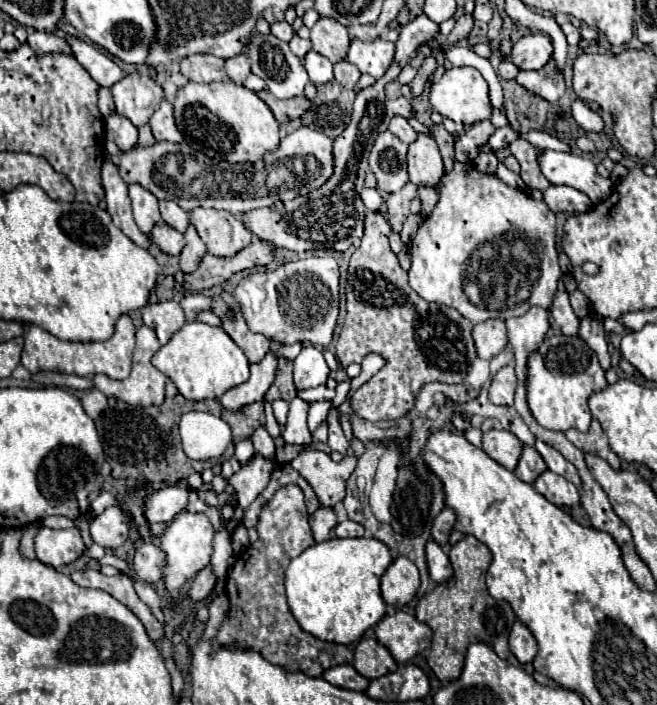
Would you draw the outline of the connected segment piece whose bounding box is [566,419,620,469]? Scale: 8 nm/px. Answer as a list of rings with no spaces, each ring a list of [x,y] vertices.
[[[592,419],[592,425],[586,433],[578,431],[578,429],[568,429],[566,431],[566,437],[568,441],[572,441],[578,449],[582,449],[584,453],[592,453],[592,455],[598,455],[602,459],[606,459],[614,469],[620,469],[620,459],[618,455],[610,449],[608,445],[608,437],[606,433],[602,431],[600,423],[596,419]]]

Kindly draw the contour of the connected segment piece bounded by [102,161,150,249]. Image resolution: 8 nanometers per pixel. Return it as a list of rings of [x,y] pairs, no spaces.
[[[104,161],[102,165],[102,185],[106,191],[108,213],[114,219],[116,227],[120,227],[136,245],[146,249],[150,245],[150,239],[144,237],[144,233],[140,233],[138,225],[132,219],[128,185],[124,185],[122,177],[118,175],[118,167],[112,161]]]

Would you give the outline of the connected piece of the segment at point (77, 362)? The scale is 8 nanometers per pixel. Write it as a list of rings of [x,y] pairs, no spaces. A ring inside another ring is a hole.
[[[122,315],[118,319],[116,333],[102,343],[72,343],[72,341],[60,341],[48,331],[44,331],[38,325],[28,325],[24,333],[24,349],[22,349],[22,365],[30,373],[38,371],[60,371],[60,373],[72,373],[80,377],[92,377],[96,373],[104,373],[110,379],[126,379],[130,375],[132,367],[132,349],[134,349],[134,335],[136,327],[128,315]]]

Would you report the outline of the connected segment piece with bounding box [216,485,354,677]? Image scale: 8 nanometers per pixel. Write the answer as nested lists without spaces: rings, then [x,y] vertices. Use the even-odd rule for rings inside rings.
[[[286,485],[278,489],[274,497],[264,505],[256,529],[258,541],[236,557],[236,563],[226,577],[230,609],[220,623],[216,641],[222,645],[248,645],[248,649],[256,649],[272,665],[280,665],[284,669],[300,669],[310,677],[320,677],[324,671],[336,665],[352,663],[354,657],[350,647],[332,645],[302,631],[286,603],[284,571],[294,557],[314,545],[302,489],[298,485]]]

